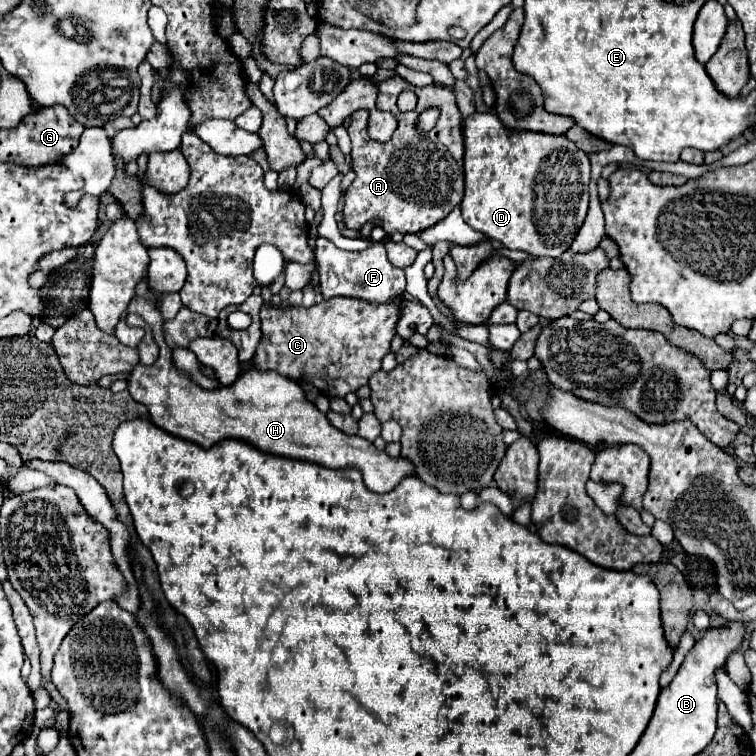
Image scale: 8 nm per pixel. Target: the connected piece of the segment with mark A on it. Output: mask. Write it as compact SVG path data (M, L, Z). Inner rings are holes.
M399 76L387 78L379 84L377 110L393 112L399 126L389 142L377 142L377 140L369 138L369 134L367 134L369 112L357 110L355 114L351 114L349 138L351 138L351 146L353 146L351 154L355 160L353 172L357 174L357 178L353 180L353 184L349 186L349 190L345 194L345 206L343 206L345 224L347 224L347 228L359 230L365 222L377 218L383 222L383 228L389 234L393 234L393 232L401 232L401 234L413 232L415 234L415 232L443 220L453 210L453 206L459 204L463 198L463 134L461 134L463 116L457 108L453 90L449 90L445 86L437 86L437 84L417 88ZM403 90L411 90L419 96L417 108L413 112L399 112L399 108L397 108L397 96ZM431 106L437 106L441 110L439 122L435 124L431 134L427 134L425 138L417 136L417 132L415 132L417 116ZM421 142L431 142L431 148L425 152L427 158L415 160L413 154L415 152L419 154L417 144L421 144ZM403 156L407 158L405 162L399 160Z

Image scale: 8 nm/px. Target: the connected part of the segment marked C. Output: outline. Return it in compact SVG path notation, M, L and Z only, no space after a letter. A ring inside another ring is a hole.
M403 296L393 298L385 304L373 304L359 298L331 298L323 300L311 308L269 308L263 304L261 310L261 332L263 338L253 356L253 364L259 370L275 370L291 380L307 380L315 384L325 396L345 396L365 386L369 378L381 370L381 360L391 352L391 340L395 336L395 326L401 316Z

